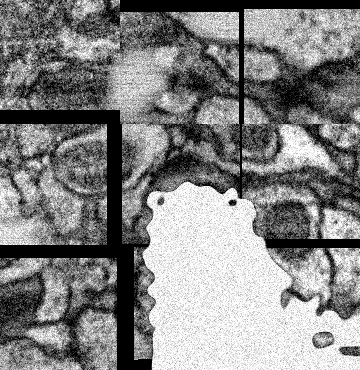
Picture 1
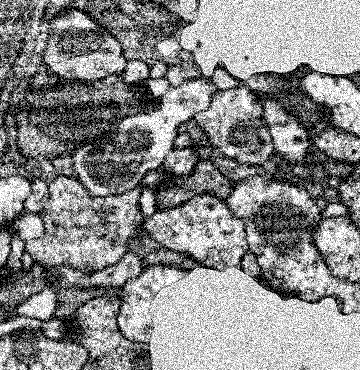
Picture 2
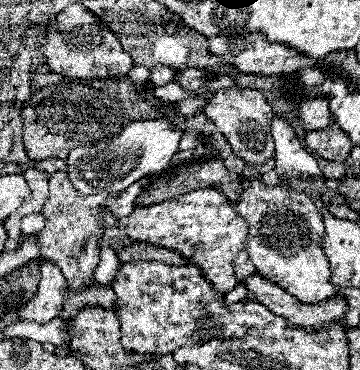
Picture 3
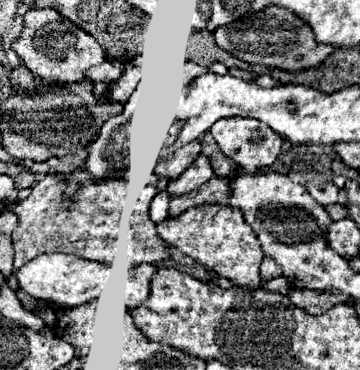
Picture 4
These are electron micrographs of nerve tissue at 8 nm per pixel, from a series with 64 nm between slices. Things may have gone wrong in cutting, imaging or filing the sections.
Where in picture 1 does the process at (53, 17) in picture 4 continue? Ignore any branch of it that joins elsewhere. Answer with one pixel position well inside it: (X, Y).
(90, 34)

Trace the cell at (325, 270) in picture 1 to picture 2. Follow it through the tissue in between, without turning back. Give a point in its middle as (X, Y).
(280, 219)

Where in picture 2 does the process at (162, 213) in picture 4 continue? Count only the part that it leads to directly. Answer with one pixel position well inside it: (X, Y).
(148, 202)

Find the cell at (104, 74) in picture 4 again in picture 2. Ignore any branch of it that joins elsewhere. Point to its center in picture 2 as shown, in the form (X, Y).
(136, 73)

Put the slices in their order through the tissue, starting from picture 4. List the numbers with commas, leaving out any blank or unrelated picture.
4, 2, 3, 1

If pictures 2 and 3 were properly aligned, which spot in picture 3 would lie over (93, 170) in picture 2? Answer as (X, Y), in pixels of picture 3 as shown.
(89, 172)

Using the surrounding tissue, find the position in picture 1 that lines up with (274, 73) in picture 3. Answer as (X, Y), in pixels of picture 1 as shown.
(272, 81)

